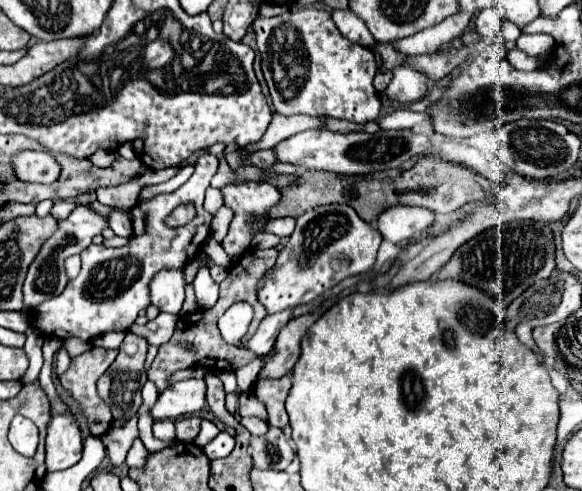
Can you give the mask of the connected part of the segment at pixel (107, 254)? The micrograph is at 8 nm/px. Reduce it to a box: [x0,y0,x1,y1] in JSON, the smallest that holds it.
[35,155,217,341]

